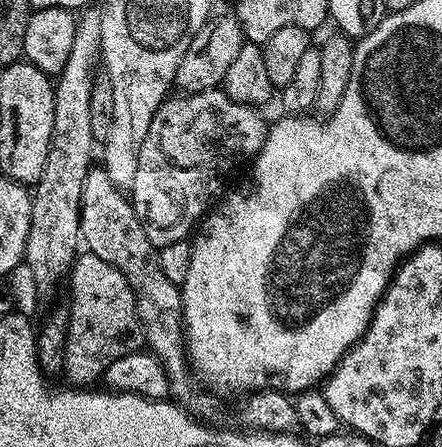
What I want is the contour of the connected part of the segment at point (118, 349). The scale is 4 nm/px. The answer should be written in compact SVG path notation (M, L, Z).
M82 252L68 273L70 280L64 378L78 388L97 383L112 360L143 349L142 325L136 313L134 293L124 276L108 260Z

